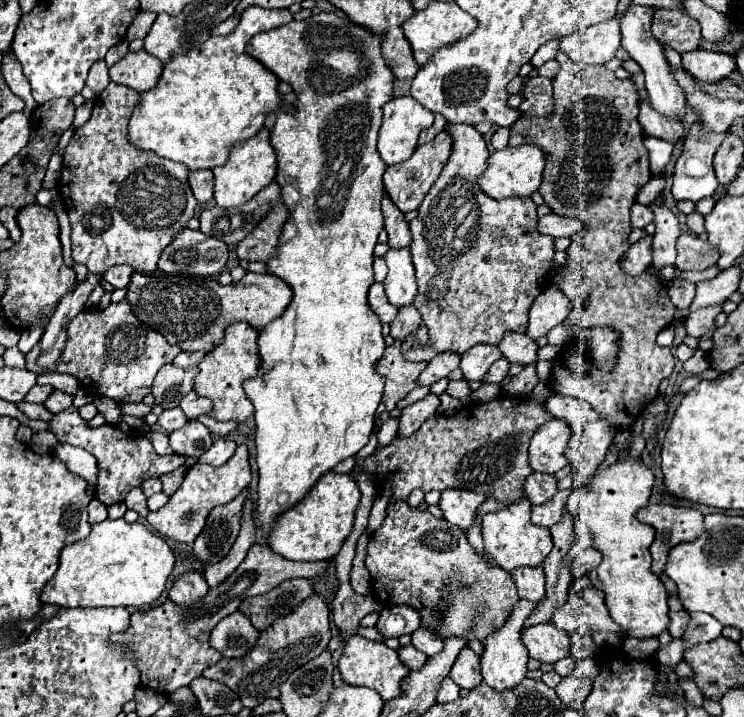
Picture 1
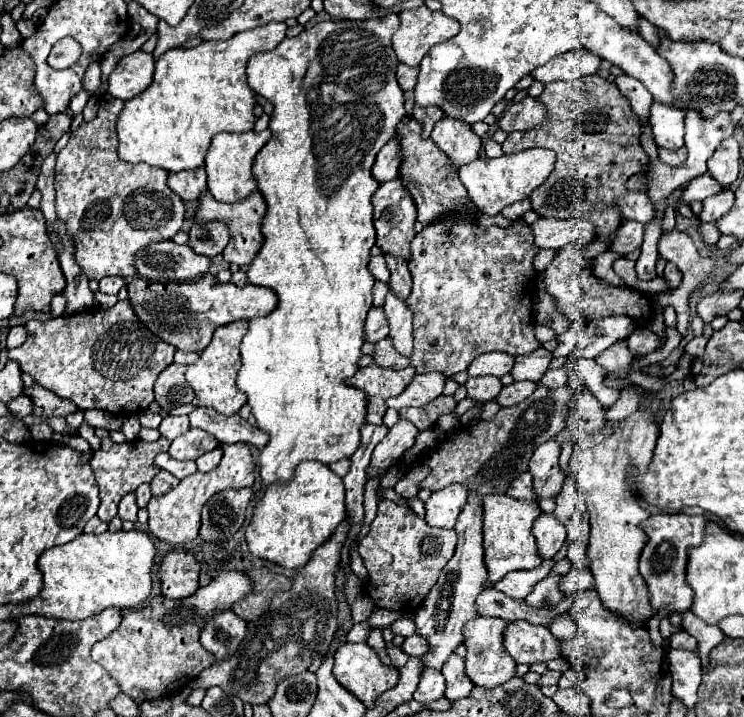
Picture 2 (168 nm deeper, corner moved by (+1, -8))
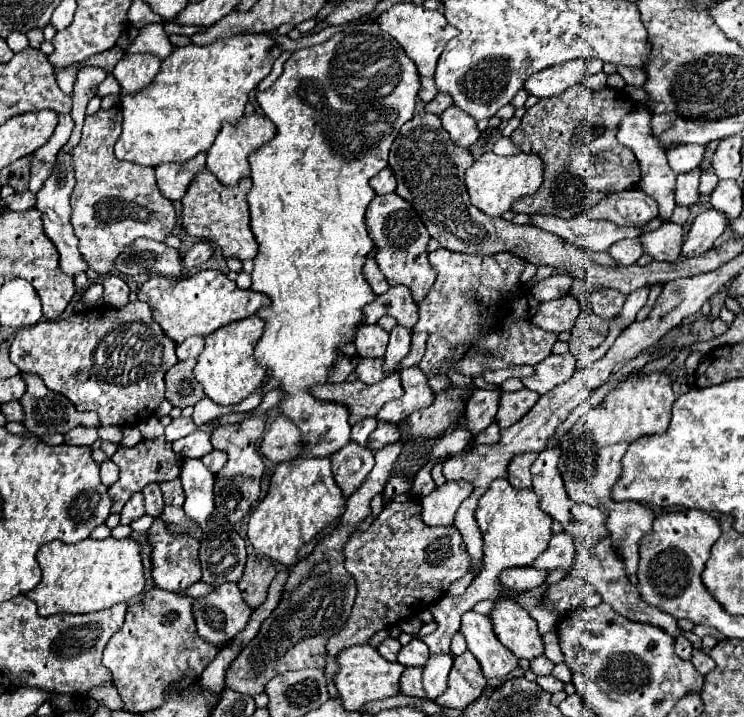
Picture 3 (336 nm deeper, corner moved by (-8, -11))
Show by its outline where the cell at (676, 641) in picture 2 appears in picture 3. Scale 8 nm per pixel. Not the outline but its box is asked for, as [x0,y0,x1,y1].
[691,650,715,676]

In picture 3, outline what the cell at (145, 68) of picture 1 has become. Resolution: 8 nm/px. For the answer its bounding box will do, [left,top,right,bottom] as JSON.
[113,54,161,94]

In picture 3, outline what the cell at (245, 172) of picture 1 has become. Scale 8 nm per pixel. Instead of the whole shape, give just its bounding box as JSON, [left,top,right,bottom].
[207,114,275,186]

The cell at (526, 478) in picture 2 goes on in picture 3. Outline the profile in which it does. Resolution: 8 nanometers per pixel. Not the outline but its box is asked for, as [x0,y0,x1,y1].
[509,452,539,488]

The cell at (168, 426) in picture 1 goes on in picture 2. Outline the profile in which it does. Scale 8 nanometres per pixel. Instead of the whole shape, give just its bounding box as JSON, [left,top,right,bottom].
[158,415,190,441]

